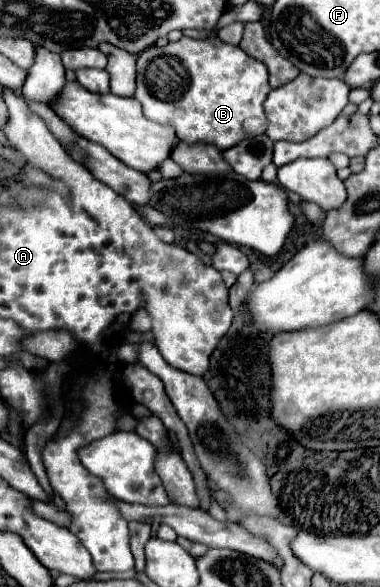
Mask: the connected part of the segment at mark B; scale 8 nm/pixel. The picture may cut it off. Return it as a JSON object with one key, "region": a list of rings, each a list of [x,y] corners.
{"region":[[[182,36],[164,48],[150,46],[138,56],[138,78],[134,98],[142,104],[146,118],[172,124],[186,144],[214,144],[220,150],[236,146],[244,138],[264,134],[264,100],[270,92],[268,70],[262,62],[220,38],[194,40]]]}

